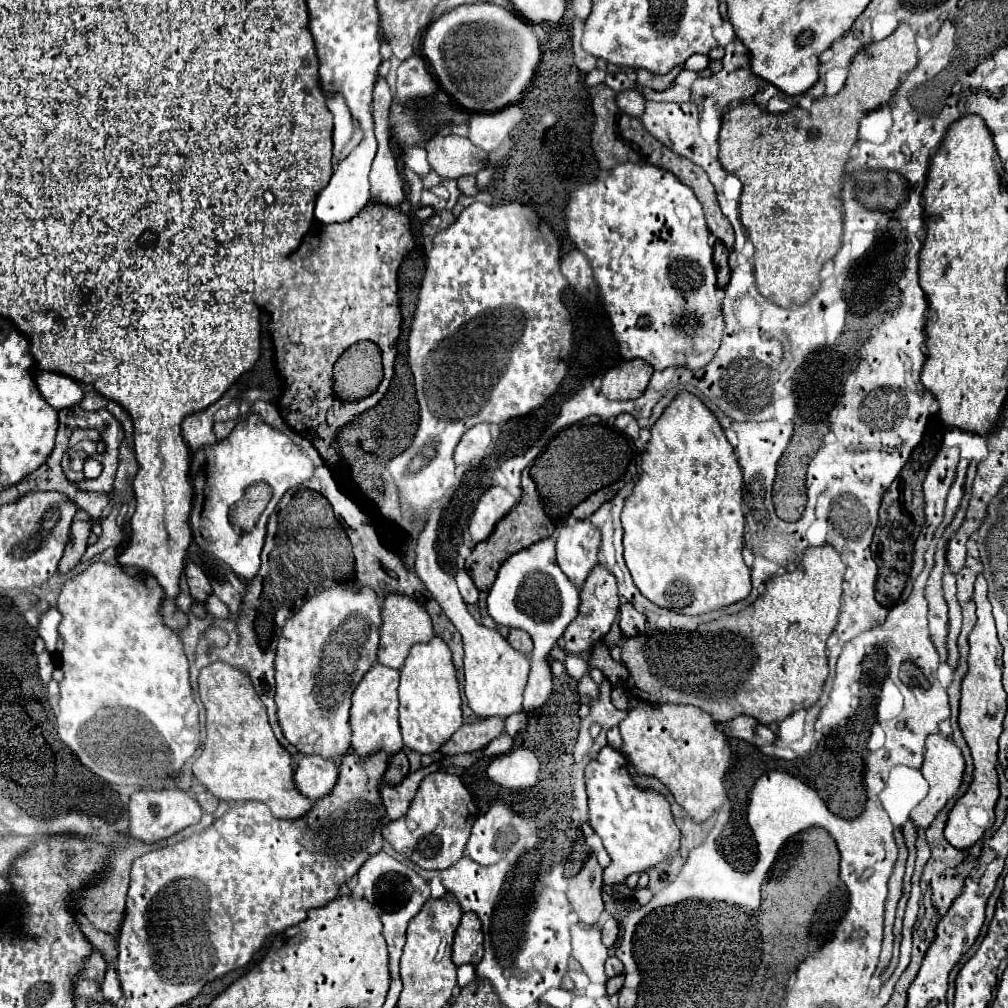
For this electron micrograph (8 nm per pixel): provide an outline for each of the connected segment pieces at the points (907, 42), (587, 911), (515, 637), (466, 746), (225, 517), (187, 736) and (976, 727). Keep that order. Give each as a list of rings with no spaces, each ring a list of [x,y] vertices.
[[[900,23],[896,33],[874,41],[872,45],[864,47],[850,65],[850,75],[844,89],[834,97],[820,97],[812,103],[806,111],[802,107],[792,107],[786,113],[774,115],[758,107],[756,103],[744,103],[732,107],[722,117],[720,129],[720,163],[726,171],[732,171],[744,185],[744,193],[740,197],[740,211],[742,211],[742,225],[748,233],[748,239],[754,243],[754,275],[758,291],[774,301],[780,307],[792,307],[806,303],[820,287],[820,269],[822,265],[832,259],[840,245],[842,245],[842,175],[844,165],[848,161],[850,149],[858,141],[858,123],[860,119],[884,107],[892,93],[900,87],[900,79],[908,75],[918,65],[918,49],[916,49],[916,33],[906,25]]]
[[[592,853],[582,871],[568,879],[568,901],[578,913],[582,923],[594,925],[604,911],[602,903],[602,867]]]
[[[510,629],[508,641],[510,641],[510,645],[512,645],[514,649],[518,649],[518,651],[524,651],[524,653],[530,653],[530,651],[532,651],[532,639],[526,635],[526,631]]]
[[[490,717],[474,725],[462,725],[458,733],[454,733],[452,739],[442,747],[442,753],[444,755],[472,753],[486,747],[492,739],[500,737],[502,733],[504,733],[504,719],[500,717]]]
[[[250,415],[242,419],[234,431],[212,447],[200,451],[206,459],[204,487],[196,485],[196,495],[190,513],[190,525],[194,539],[202,541],[204,547],[222,563],[226,563],[240,579],[252,579],[260,567],[260,553],[266,535],[266,511],[252,531],[242,531],[230,519],[230,507],[244,499],[244,493],[254,483],[266,483],[272,489],[272,499],[282,499],[290,487],[300,487],[314,473],[314,463],[306,457],[282,431],[274,431],[260,417]]]
[[[96,561],[86,571],[70,577],[56,601],[56,609],[62,613],[58,635],[64,641],[60,653],[64,679],[60,681],[56,731],[88,769],[110,785],[176,787],[176,771],[200,745],[198,705],[190,685],[188,659],[178,633],[162,623],[162,599],[162,587],[150,573],[138,567]]]
[[[978,575],[976,579],[976,591],[974,601],[978,605],[978,621],[974,631],[970,633],[970,655],[968,655],[968,675],[962,683],[962,699],[960,699],[960,729],[964,733],[966,743],[972,749],[972,759],[976,765],[974,781],[968,787],[968,791],[956,801],[954,809],[948,815],[948,823],[944,829],[946,839],[956,849],[968,849],[974,845],[984,831],[988,831],[994,823],[994,807],[998,801],[998,775],[996,775],[996,763],[998,763],[998,737],[1002,733],[1002,719],[1006,715],[1006,693],[1002,689],[1002,645],[996,635],[996,625],[992,617],[992,605],[988,601],[986,591],[986,579],[984,575]]]

